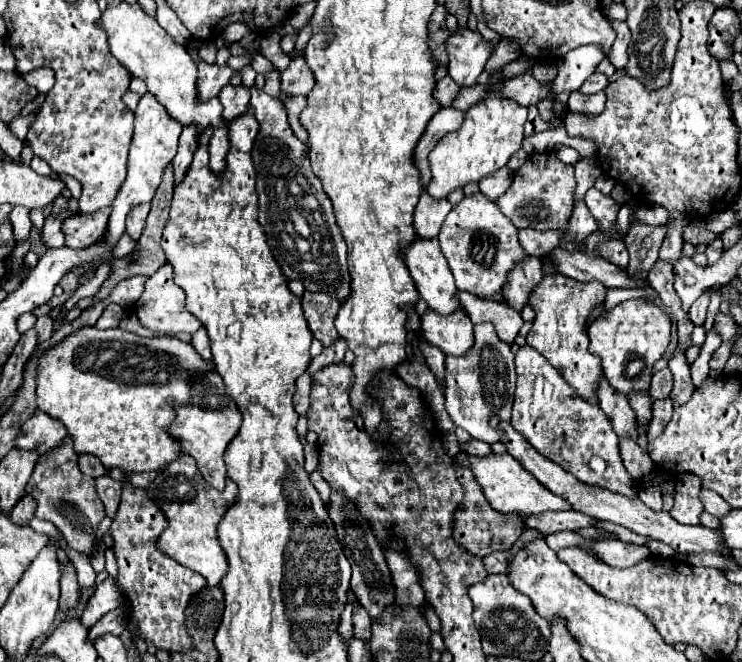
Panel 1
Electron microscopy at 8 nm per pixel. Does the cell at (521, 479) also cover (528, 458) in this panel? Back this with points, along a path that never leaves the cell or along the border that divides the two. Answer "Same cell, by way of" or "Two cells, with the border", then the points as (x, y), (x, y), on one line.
Two cells, with the border (507, 452), (526, 471), (534, 475), (546, 489), (552, 491), (554, 495), (565, 499), (570, 504), (571, 509)

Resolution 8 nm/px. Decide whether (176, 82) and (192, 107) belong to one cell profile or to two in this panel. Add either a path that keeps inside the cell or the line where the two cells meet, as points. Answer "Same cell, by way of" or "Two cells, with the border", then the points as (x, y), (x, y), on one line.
Same cell, by way of (178, 104)

